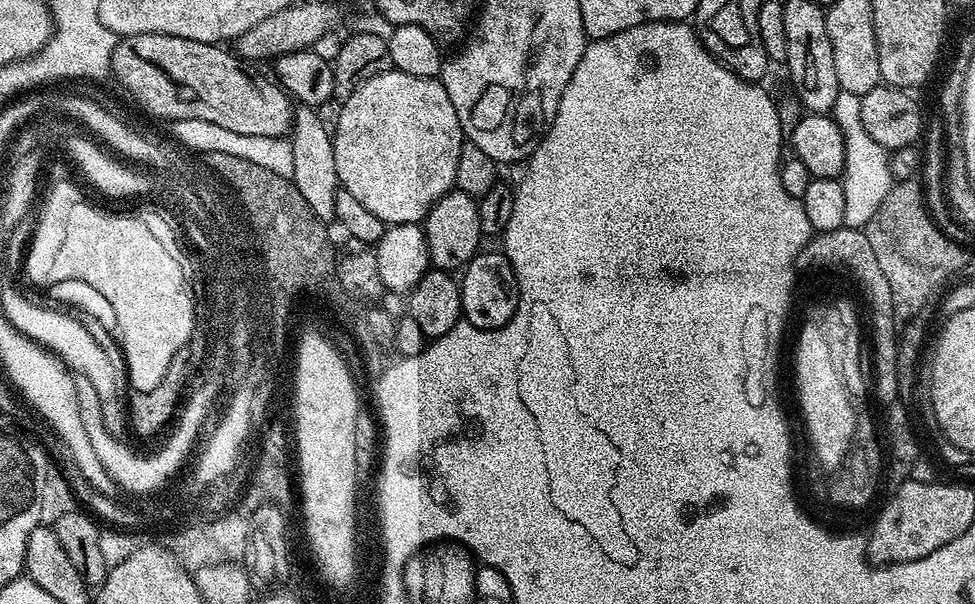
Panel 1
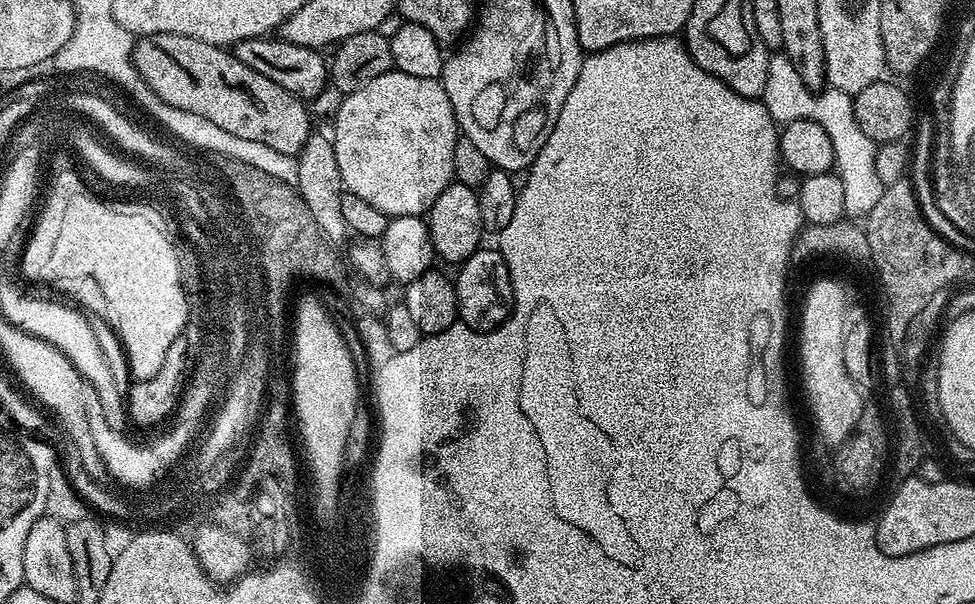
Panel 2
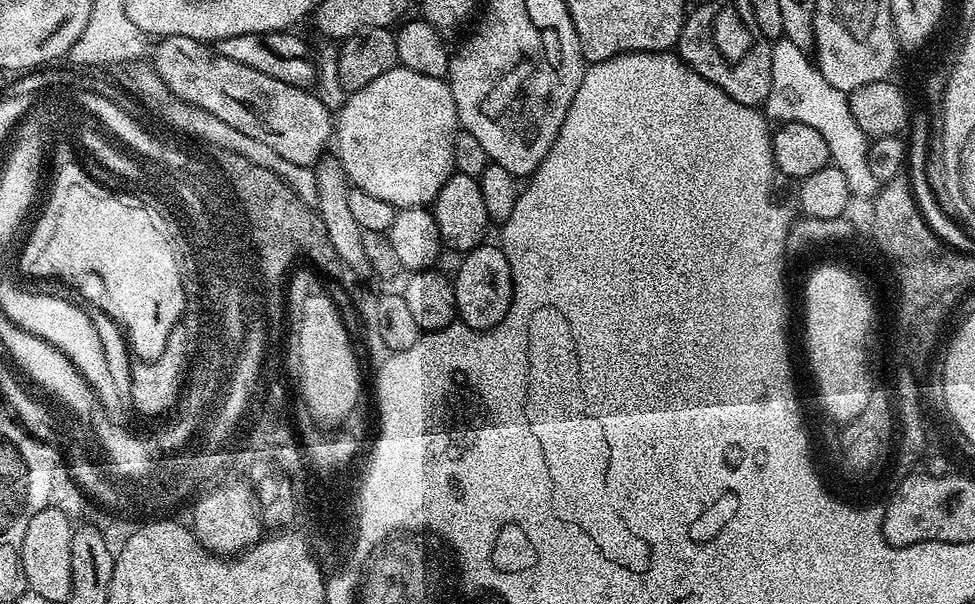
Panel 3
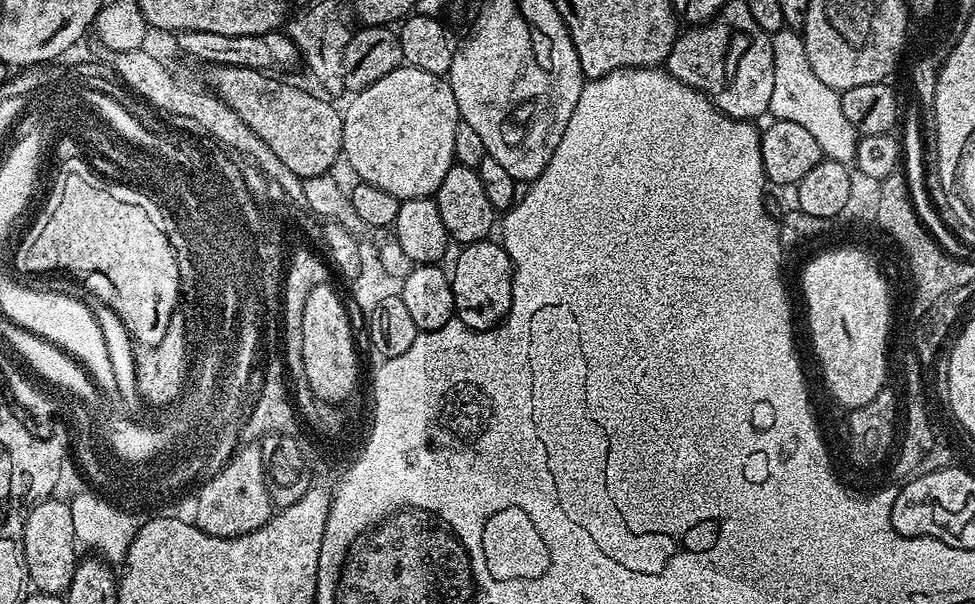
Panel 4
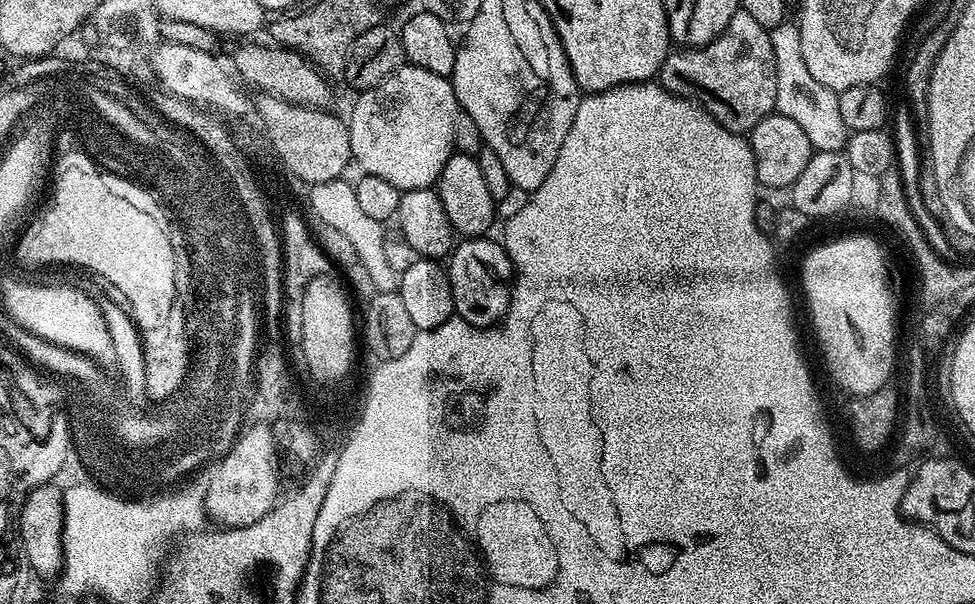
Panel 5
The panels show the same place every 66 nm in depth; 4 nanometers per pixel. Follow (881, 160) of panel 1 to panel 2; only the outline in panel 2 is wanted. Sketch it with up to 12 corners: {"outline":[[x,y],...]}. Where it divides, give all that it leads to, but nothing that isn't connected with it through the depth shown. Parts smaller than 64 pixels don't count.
{"outline":[[769,55],[760,98],[778,124],[818,122],[835,150],[846,214],[867,217],[886,185],[851,93],[808,88]]}

